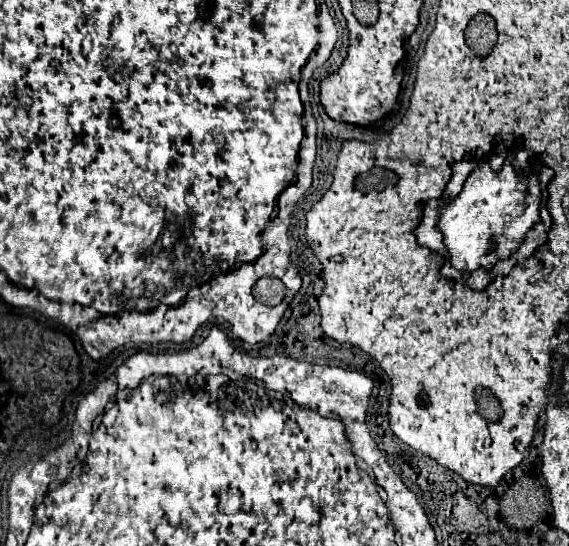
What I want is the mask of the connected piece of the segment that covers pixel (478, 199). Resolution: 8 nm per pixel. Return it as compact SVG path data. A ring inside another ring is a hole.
M510 159L504 161L500 173L492 173L486 161L478 163L480 169L474 171L462 193L442 209L440 231L444 233L444 245L450 251L450 261L460 271L474 271L478 267L490 271L498 259L508 259L510 253L522 243L524 233L534 227L538 219L538 201L540 187L536 177L524 179L518 177L510 165ZM494 243L496 251L486 255L486 249Z

